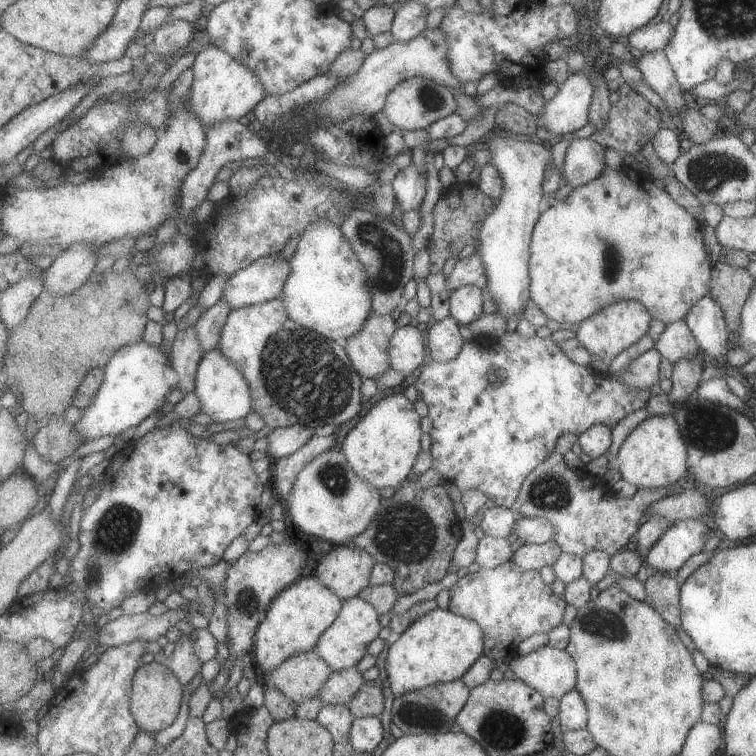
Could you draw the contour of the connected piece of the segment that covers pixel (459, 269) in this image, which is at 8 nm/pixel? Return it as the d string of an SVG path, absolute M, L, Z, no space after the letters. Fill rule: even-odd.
M473 251L470 256L459 258L455 269L448 278L450 292L456 292L468 285L480 286L486 292L490 288L490 276L486 272L484 256L480 252Z

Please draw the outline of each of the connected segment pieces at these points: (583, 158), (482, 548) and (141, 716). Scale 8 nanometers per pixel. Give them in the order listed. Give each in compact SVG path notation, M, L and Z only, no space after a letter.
M591 137L575 139L565 155L565 184L572 188L588 184L602 176L606 164L605 149Z
M485 534L479 543L476 561L483 567L496 568L515 560L517 552L512 548L512 542L508 538L496 537Z
M152 661L138 670L134 686L133 710L143 730L158 734L170 728L178 720L178 714L181 715L182 700L184 700L184 685L170 666Z

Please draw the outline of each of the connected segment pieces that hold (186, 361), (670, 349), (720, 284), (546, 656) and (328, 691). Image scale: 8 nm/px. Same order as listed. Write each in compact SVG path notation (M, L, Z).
M196 325L188 326L178 333L174 340L176 344L174 354L171 354L174 368L180 374L180 388L188 393L195 392L197 389L198 371L206 353L200 342Z
M684 319L667 324L655 342L655 348L672 364L676 364L678 360L692 360L694 356L702 355L698 342Z
M716 263L712 267L711 297L722 307L731 331L740 332L741 312L755 279L747 269Z
M548 645L532 654L521 653L510 660L509 668L516 673L518 678L543 692L545 698L554 696L562 699L567 692L572 691L577 686L577 664L574 658L566 652L566 649L560 650Z
M357 667L335 671L322 689L321 697L328 705L350 705L366 681Z

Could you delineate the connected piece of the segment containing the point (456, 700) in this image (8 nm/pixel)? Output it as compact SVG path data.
M462 678L456 682L442 683L437 686L429 686L404 696L396 697L392 709L392 722L396 722L403 732L419 735L437 735L448 733L456 723L458 717L472 696L472 688Z

